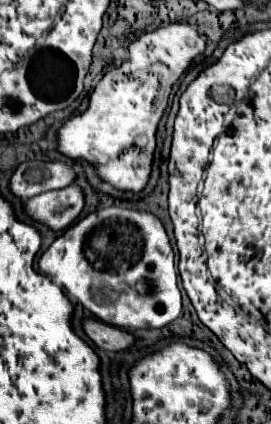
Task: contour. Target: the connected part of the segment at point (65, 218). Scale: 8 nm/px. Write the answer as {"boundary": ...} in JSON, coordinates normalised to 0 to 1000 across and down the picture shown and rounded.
{"boundary":[[[284,434],[196,453],[159,453],[151,462],[107,467],[92,476],[100,505],[122,519],[188,533],[196,542],[232,542],[262,533],[299,505],[306,486],[314,486],[314,458]]]}

